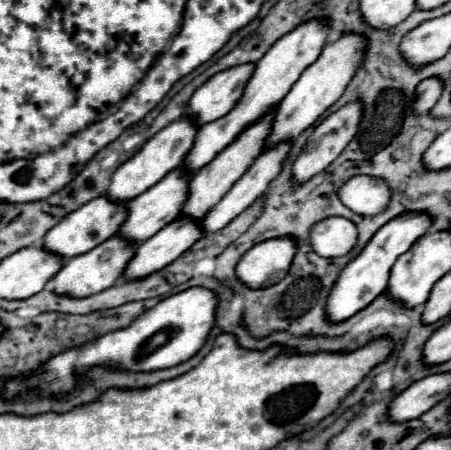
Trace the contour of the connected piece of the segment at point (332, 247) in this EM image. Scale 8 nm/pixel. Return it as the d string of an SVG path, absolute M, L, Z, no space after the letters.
M334 216L314 224L310 232L314 252L324 258L346 256L358 242L358 228L354 222Z

